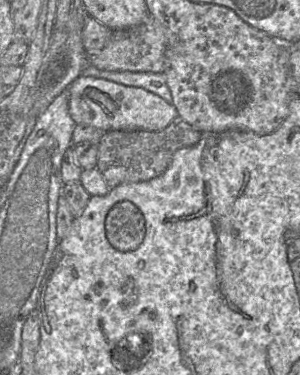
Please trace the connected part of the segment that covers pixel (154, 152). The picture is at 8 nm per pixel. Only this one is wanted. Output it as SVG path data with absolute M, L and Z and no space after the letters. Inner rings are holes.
M179 116L160 131L107 131L98 143L96 168L110 189L124 183L148 181L168 168L176 150L196 145L201 135Z

